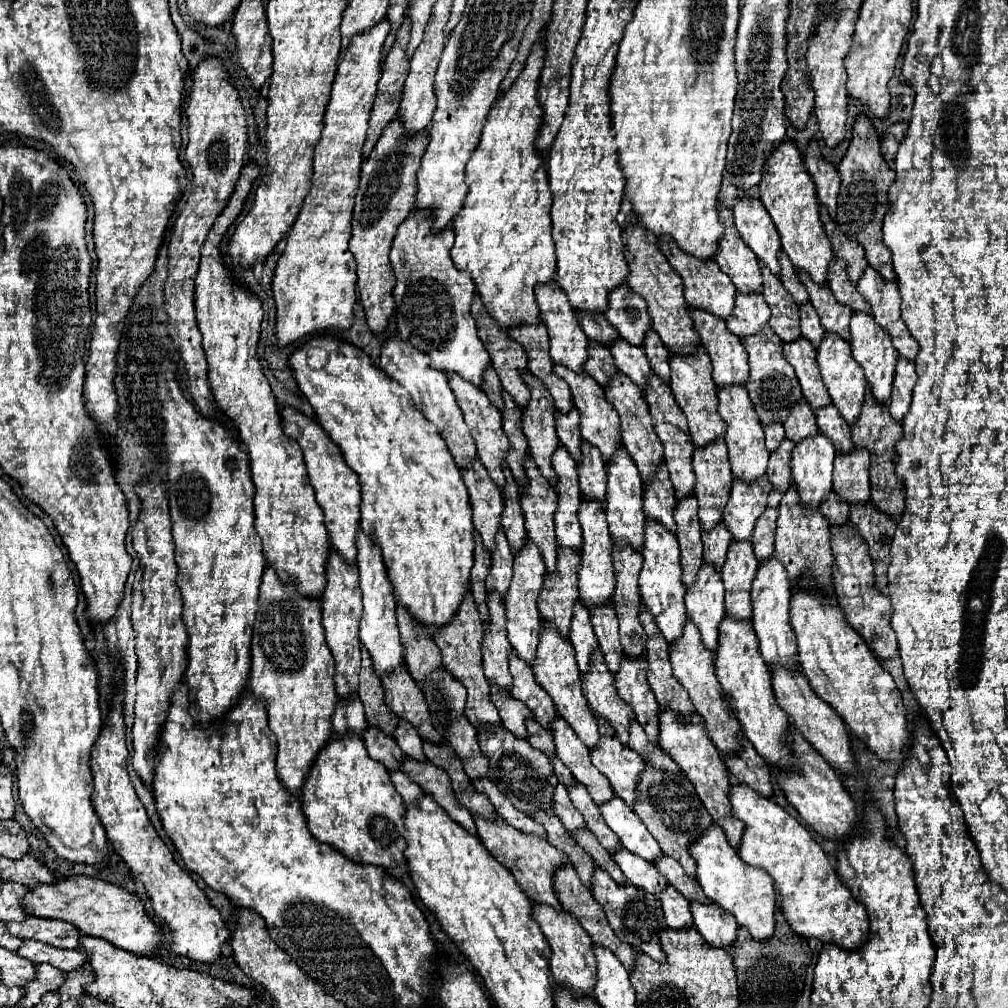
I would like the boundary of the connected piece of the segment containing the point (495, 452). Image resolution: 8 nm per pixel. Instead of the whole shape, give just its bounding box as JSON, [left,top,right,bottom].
[449,374,509,488]

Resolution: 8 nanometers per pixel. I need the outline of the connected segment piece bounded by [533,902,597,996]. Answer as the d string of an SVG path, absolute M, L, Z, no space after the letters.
M533 902L533 918L541 926L541 932L545 934L547 944L551 946L551 958L549 958L549 970L555 984L569 986L577 996L589 996L593 992L593 980L597 974L597 962L593 954L593 940L583 930L583 926L567 914L565 910L555 910L549 904L537 904Z

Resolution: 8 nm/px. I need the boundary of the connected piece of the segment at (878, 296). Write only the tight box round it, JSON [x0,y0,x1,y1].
[857,266,919,360]

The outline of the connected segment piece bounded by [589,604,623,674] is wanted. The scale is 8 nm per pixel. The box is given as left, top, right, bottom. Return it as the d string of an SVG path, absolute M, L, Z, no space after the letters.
M611 604L595 606L595 610L589 610L589 616L591 616L595 636L599 640L599 648L605 656L605 662L609 670L615 674L623 656L623 648L619 642L619 622L615 616L615 610Z

